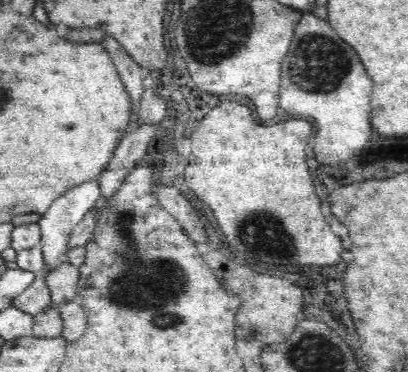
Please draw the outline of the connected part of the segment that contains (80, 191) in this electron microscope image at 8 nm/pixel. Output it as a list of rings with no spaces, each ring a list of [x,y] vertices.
[[[92,178],[92,180],[86,180],[86,182],[83,182],[80,186],[68,190],[68,192],[66,192],[64,196],[60,196],[58,200],[54,200],[54,204],[50,206],[50,209],[41,216],[38,223],[40,229],[42,229],[40,243],[42,252],[44,252],[46,270],[56,269],[61,263],[66,262],[66,254],[64,254],[66,249],[64,248],[66,248],[68,236],[70,236],[70,232],[72,232],[77,224],[85,218],[86,214],[95,208],[96,200],[100,198],[100,194],[101,190],[96,179]]]

